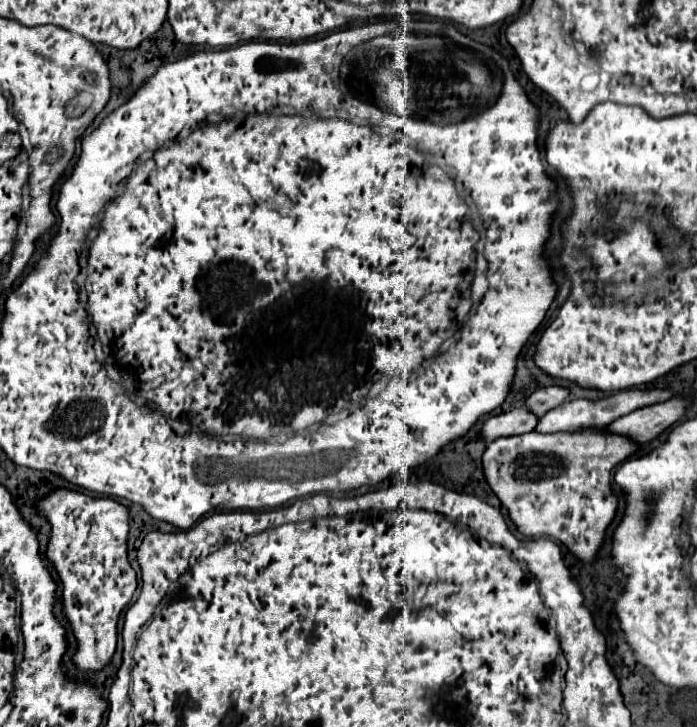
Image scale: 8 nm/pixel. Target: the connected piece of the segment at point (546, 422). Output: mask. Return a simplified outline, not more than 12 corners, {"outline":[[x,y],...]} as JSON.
{"outline":[[619,391],[601,401],[565,401],[539,417],[539,433],[597,429],[673,397]]}

